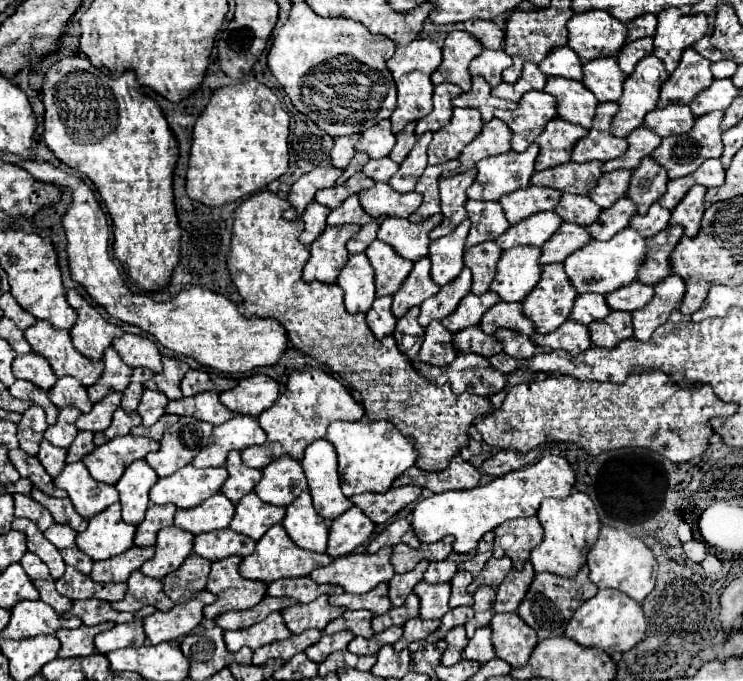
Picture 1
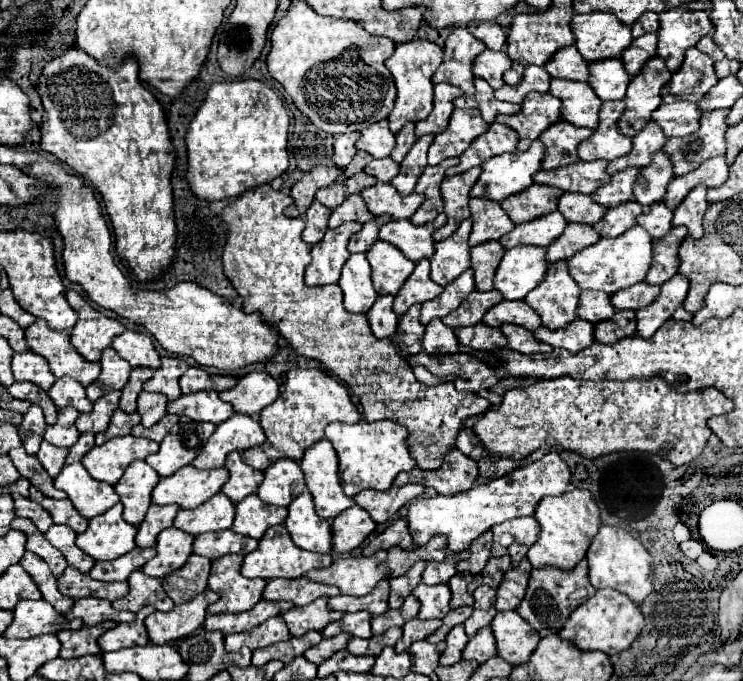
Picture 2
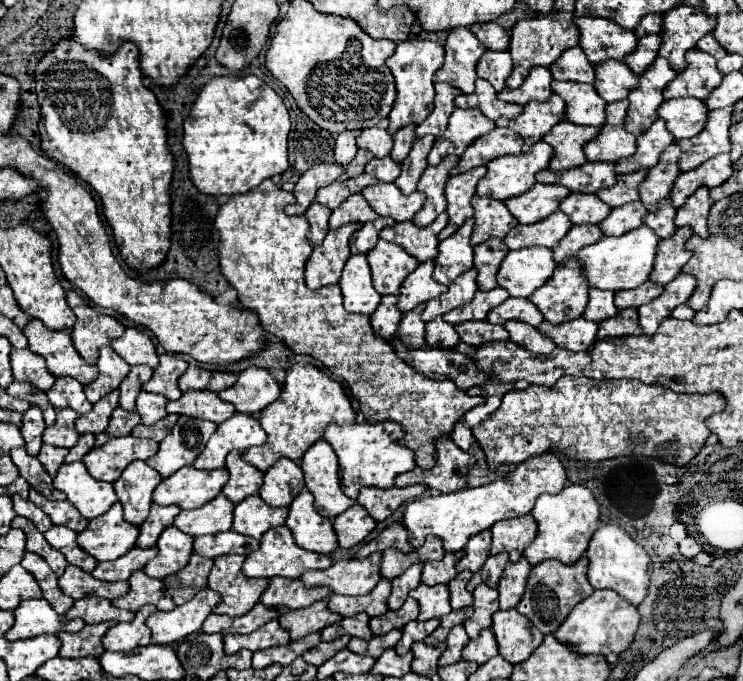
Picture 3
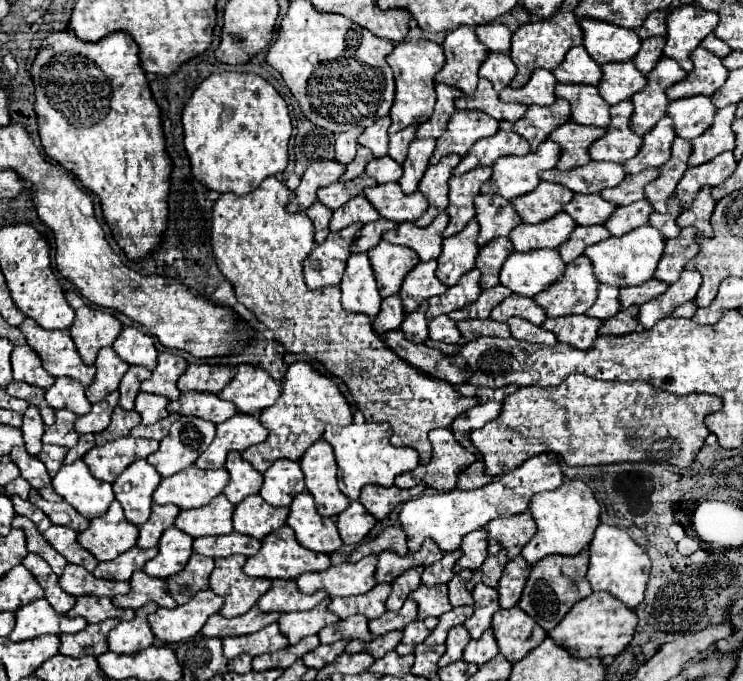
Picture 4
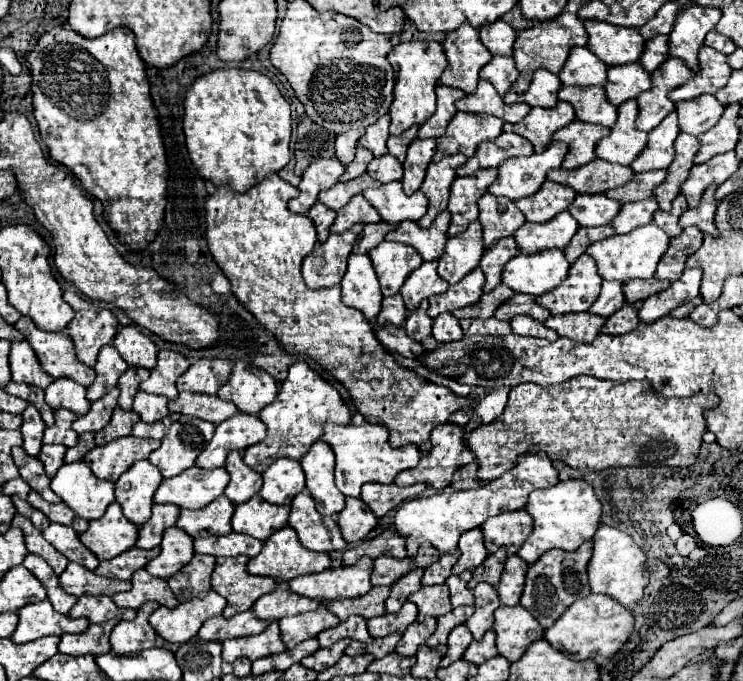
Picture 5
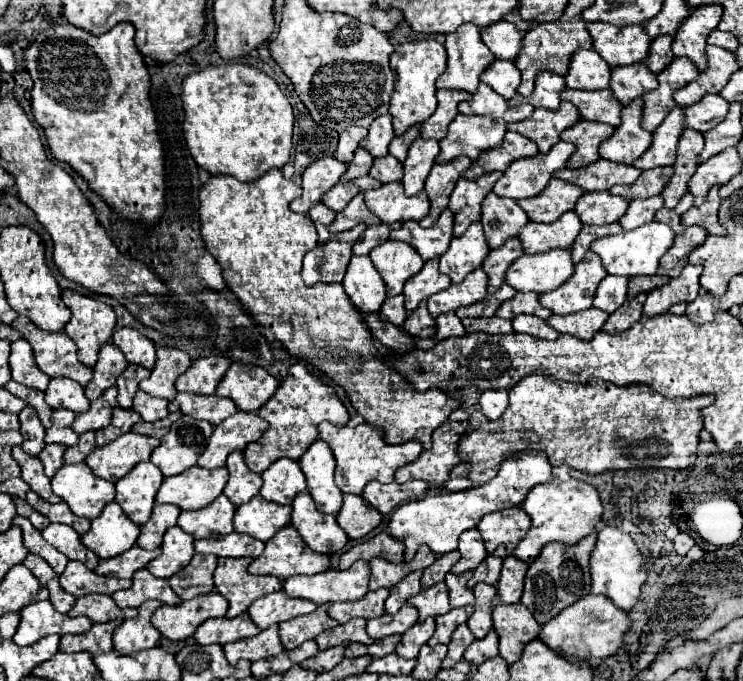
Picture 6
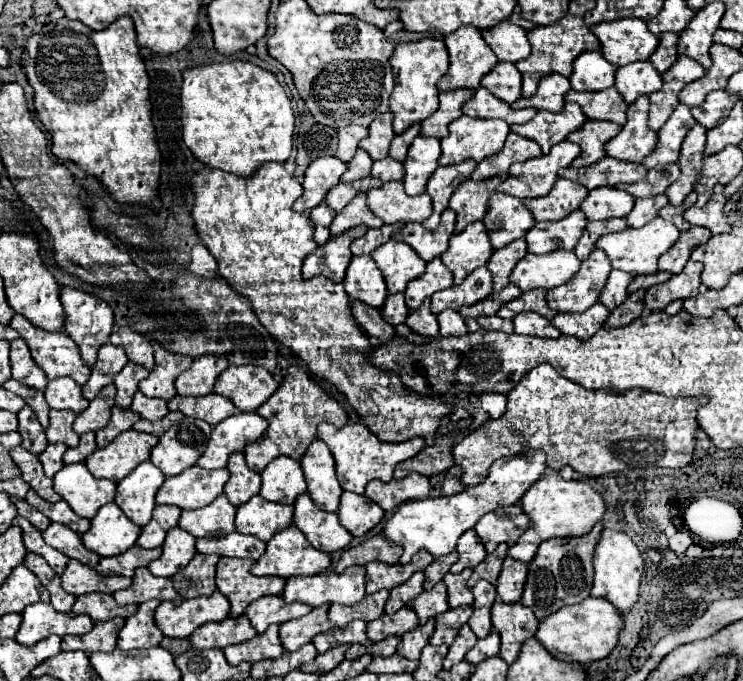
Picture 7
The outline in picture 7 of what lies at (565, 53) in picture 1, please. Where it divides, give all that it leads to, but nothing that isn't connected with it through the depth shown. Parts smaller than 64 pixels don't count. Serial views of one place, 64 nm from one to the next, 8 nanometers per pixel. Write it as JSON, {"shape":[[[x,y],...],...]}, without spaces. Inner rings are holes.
{"shape":[[[582,52],[574,62],[574,70],[568,80],[574,90],[596,92],[614,86],[614,72],[616,66],[604,60],[600,52]]]}

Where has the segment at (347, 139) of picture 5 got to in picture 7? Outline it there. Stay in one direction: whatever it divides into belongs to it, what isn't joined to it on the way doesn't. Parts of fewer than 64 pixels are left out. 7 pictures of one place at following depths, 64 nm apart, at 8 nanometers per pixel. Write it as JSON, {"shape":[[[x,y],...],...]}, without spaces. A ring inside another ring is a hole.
{"shape":[[[350,124],[346,128],[340,128],[338,130],[338,150],[336,150],[336,156],[342,160],[342,162],[350,162],[356,148],[358,148],[358,142],[368,136],[368,128],[364,126],[356,126],[356,124]]]}

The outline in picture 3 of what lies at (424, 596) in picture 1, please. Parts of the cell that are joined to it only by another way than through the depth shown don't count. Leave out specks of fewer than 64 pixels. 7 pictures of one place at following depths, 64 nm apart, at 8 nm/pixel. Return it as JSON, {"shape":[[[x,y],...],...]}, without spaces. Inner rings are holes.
{"shape":[[[420,584],[416,590],[410,592],[410,596],[416,598],[418,604],[420,604],[420,616],[418,616],[420,620],[442,618],[452,610],[446,584],[438,584],[438,586]]]}

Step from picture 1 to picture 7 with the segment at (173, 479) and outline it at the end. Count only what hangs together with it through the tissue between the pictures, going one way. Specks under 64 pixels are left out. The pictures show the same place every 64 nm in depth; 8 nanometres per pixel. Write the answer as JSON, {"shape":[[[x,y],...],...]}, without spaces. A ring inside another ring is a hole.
{"shape":[[[190,466],[182,474],[164,480],[156,494],[156,504],[174,504],[182,510],[204,508],[222,494],[228,478],[230,472],[226,468],[204,470],[200,466]]]}

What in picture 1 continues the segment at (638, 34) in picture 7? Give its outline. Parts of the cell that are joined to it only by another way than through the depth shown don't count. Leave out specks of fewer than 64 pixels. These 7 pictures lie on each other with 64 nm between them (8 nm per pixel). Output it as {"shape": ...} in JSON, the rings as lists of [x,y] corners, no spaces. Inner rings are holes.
{"shape":[[[604,10],[574,14],[568,24],[568,46],[582,62],[616,56],[626,40],[626,24]]]}

